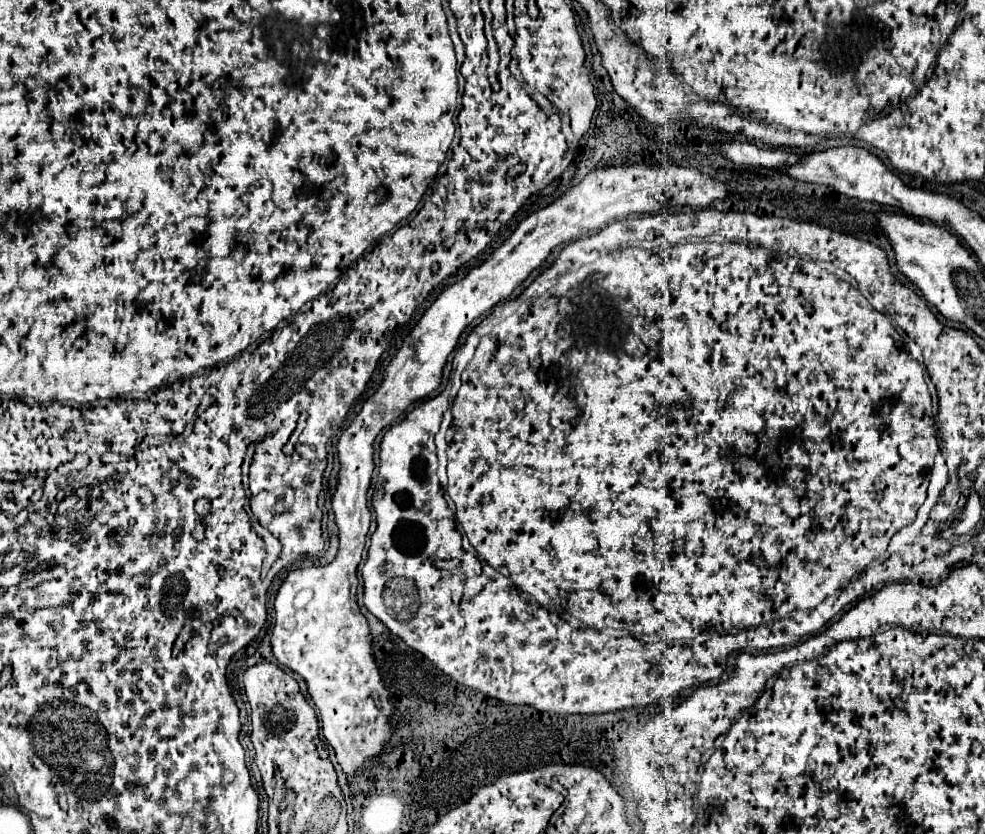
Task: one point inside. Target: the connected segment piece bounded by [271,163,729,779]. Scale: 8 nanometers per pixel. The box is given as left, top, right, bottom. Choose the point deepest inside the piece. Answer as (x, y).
(319, 632)

